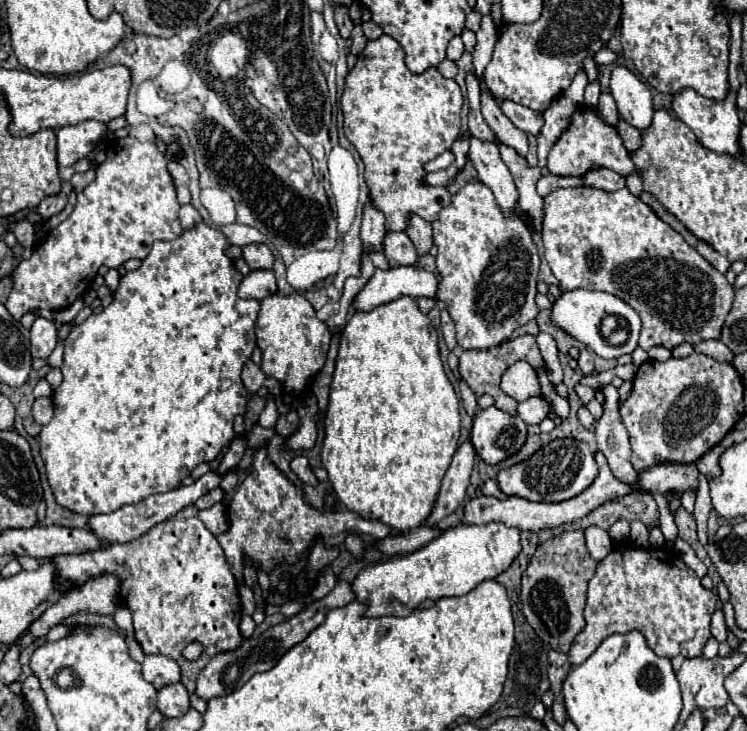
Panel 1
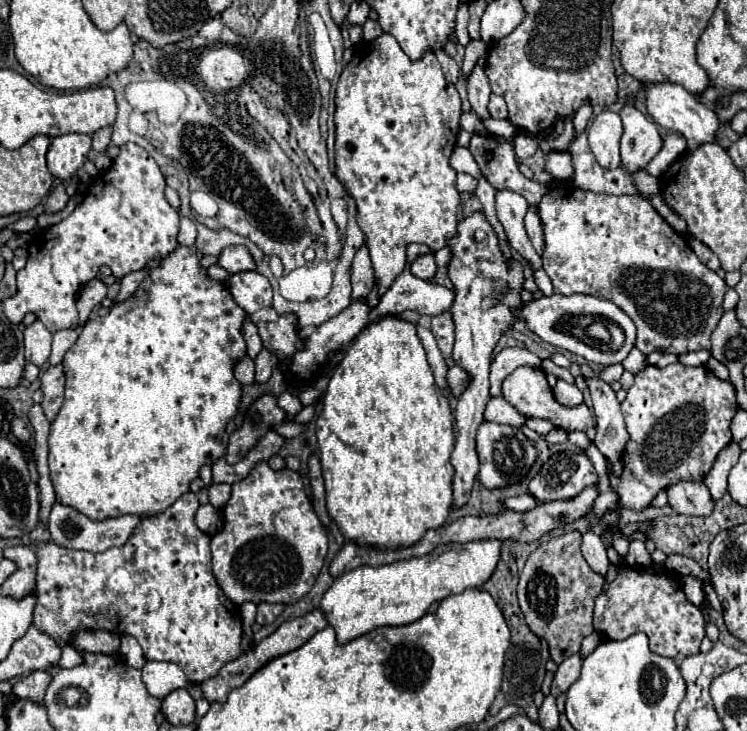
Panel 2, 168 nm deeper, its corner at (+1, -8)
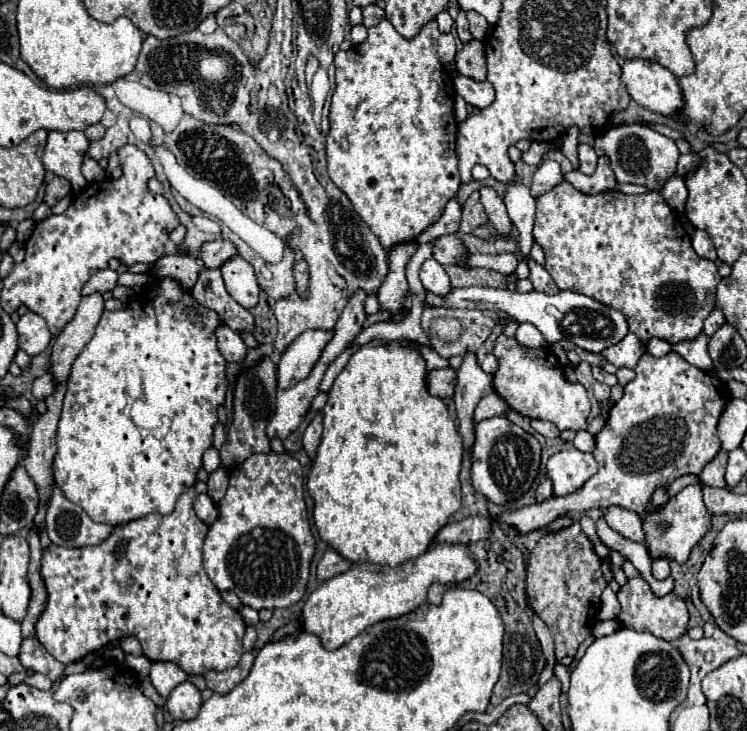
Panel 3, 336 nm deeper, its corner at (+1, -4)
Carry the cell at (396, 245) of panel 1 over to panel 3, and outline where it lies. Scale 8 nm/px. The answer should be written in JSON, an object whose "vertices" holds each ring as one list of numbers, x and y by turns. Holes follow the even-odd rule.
{"vertices":[[447,234,447,236,441,236,441,238,435,238,433,240,435,248,433,248,433,258,443,264,443,266,461,266,461,268,469,268,469,264,465,262,467,260,467,248,463,246,461,238,457,234]]}

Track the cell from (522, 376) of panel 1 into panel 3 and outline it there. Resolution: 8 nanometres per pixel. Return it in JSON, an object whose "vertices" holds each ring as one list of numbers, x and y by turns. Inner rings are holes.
{"vertices":[[499,336,493,348,499,362,493,374,495,392,525,418,541,418,553,422,559,430,585,430,589,418,589,398,587,390,579,382,569,382,565,378,563,366,549,348,527,348,521,346,513,336]]}

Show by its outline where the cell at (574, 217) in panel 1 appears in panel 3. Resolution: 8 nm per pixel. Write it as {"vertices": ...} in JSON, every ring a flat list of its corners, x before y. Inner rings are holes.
{"vertices":[[563,180,537,198,533,240,543,248,545,270,551,274,559,290,585,294,619,310,627,318,629,330,643,342,651,336,665,338,669,344,695,338,703,330,703,320,715,308,715,288,721,282,717,266,695,254,681,220,675,218,675,212,659,192,631,196,609,190,589,196]]}

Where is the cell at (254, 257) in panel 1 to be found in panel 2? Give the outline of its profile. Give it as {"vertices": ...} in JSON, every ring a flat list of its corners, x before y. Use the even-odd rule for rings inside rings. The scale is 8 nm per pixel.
{"vertices":[[227,246,221,254,219,254,219,266,223,266,227,272,237,274,237,272,249,272,255,270,257,264,251,256,251,252,245,246]]}

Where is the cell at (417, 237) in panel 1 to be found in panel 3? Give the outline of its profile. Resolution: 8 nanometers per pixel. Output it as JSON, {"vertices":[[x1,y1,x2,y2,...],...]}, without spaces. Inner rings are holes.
{"vertices":[[433,258,423,262,421,282,423,282,425,290,435,294,435,296,447,296,451,292,451,284,449,284,449,276,447,276,445,268]]}

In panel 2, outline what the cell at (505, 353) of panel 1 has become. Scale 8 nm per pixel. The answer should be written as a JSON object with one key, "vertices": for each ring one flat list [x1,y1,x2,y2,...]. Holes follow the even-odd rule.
{"vertices":[[453,366,447,374,447,382,453,388,453,394,459,398,467,390,467,386,471,382,471,376,465,370,461,370,461,366]]}

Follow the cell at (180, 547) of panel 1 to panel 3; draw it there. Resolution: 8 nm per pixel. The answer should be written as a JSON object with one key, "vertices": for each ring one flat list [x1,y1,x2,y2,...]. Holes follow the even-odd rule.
{"vertices":[[185,492,171,514,149,514,145,518,131,520,125,526,113,526,109,538,97,546,63,548,51,544,43,550,41,560,41,576,45,580,49,600,37,622,37,640,63,664,77,662,111,642,135,636,149,660,173,662,187,674,207,674,209,670,227,670,237,666,243,654,241,638,247,626,241,614,221,600,219,590,209,582,203,570,201,548,205,534,207,526,197,518,191,494]]}

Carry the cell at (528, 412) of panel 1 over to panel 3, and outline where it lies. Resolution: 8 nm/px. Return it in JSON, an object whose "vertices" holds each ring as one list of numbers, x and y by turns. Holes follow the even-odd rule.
{"vertices":[[491,392,489,396,485,396,485,398,477,404,477,408,475,408,475,412,473,412,473,422,477,424,477,422,481,422,481,420,485,420,485,418,491,418,491,416,503,416,505,410,509,410,507,402,505,402,497,392]]}

